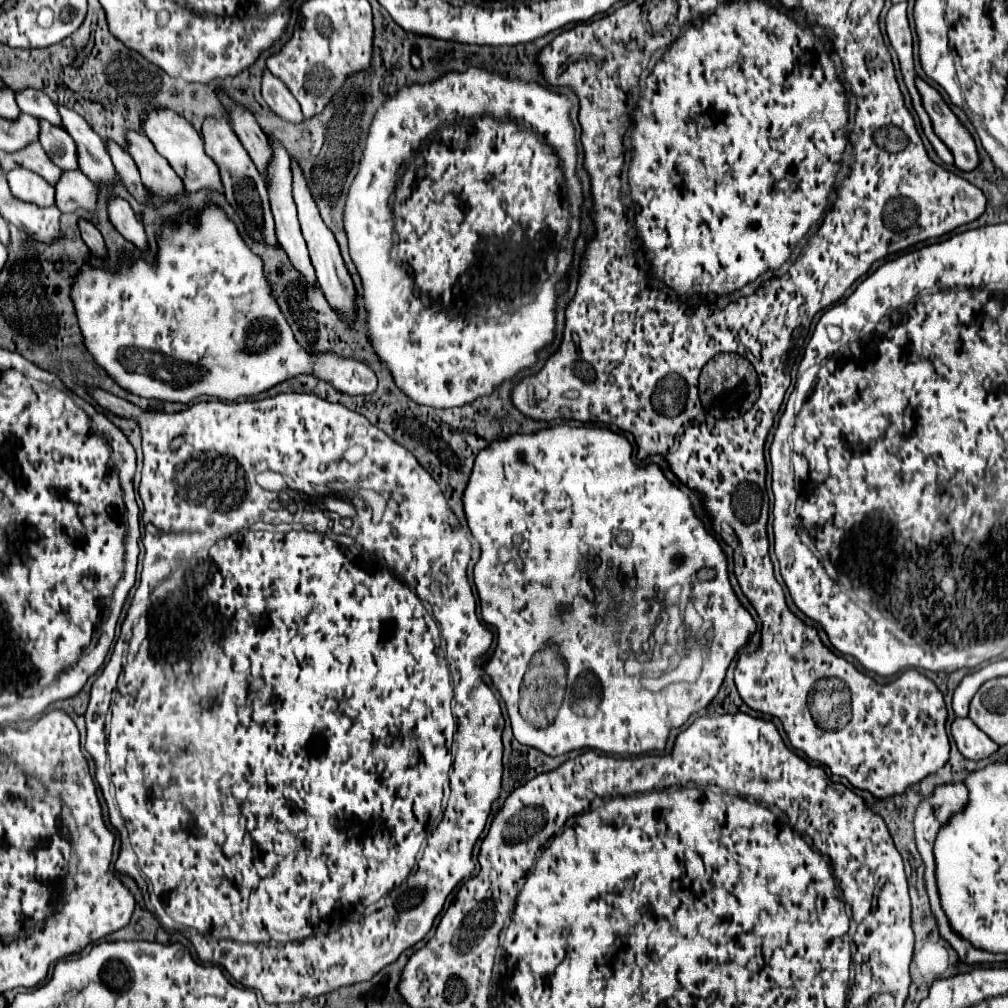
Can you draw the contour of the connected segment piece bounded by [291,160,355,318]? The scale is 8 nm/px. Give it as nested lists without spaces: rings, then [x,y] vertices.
[[[291,160],[291,172],[293,172],[293,200],[297,204],[297,212],[299,212],[299,222],[301,222],[301,230],[303,230],[303,238],[307,242],[309,248],[309,256],[311,262],[315,266],[317,272],[317,282],[325,294],[325,298],[329,300],[329,304],[339,312],[341,318],[347,318],[349,314],[355,312],[355,304],[353,304],[353,296],[355,296],[355,288],[351,282],[351,276],[343,264],[343,258],[339,254],[339,246],[337,240],[333,236],[333,232],[325,226],[325,222],[319,216],[319,208],[311,196],[311,190],[307,188],[307,180],[303,176],[303,170],[299,168],[299,164],[295,164],[295,160]]]

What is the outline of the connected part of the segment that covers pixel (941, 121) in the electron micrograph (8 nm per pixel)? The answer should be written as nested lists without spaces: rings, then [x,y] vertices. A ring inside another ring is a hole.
[[[915,78],[915,84],[919,88],[923,108],[931,118],[931,124],[935,128],[935,134],[945,142],[945,146],[955,156],[955,166],[959,170],[971,170],[979,164],[979,154],[975,148],[975,140],[971,134],[959,124],[957,116],[949,110],[941,94],[931,88],[925,80]]]

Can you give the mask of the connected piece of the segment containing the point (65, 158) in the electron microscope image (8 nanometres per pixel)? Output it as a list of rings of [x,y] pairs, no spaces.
[[[39,120],[39,142],[47,156],[51,156],[51,162],[59,164],[61,170],[77,170],[75,142],[63,128],[53,126],[47,120]]]

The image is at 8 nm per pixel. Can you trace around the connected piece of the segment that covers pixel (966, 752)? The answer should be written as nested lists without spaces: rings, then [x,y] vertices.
[[[955,718],[951,724],[951,734],[959,752],[969,760],[983,760],[989,758],[999,746],[981,732],[969,718]]]

